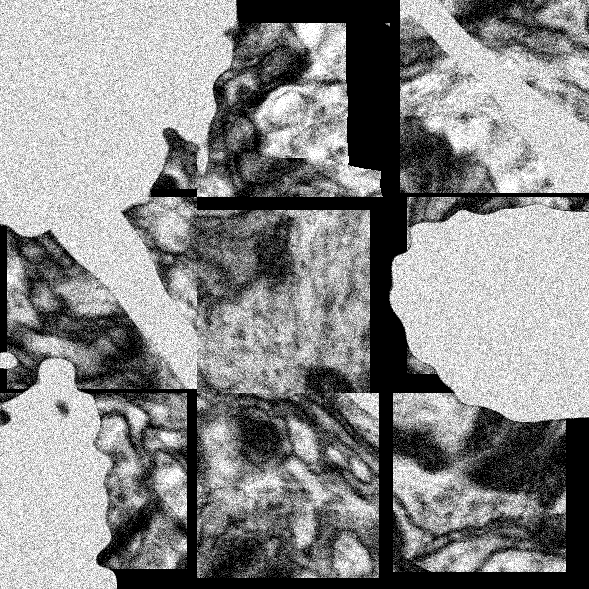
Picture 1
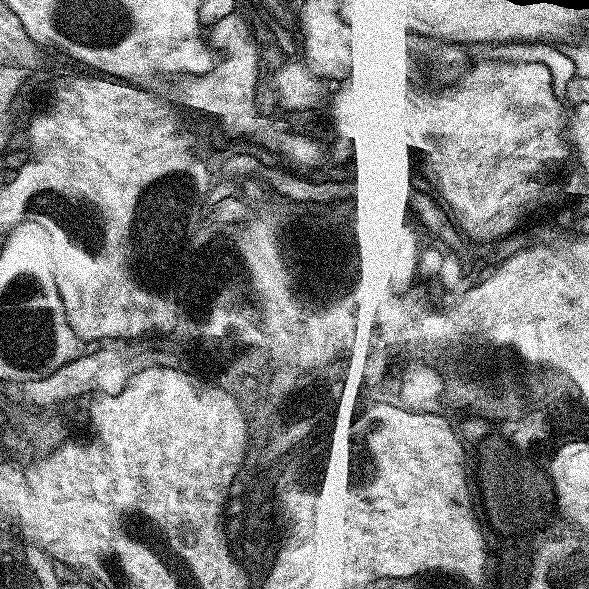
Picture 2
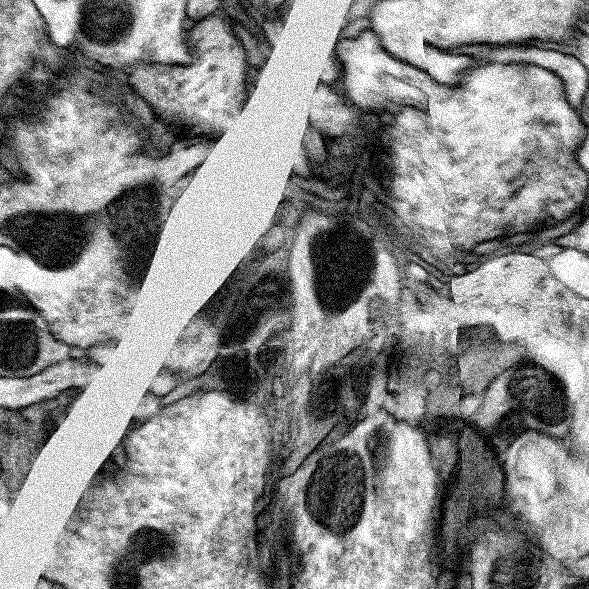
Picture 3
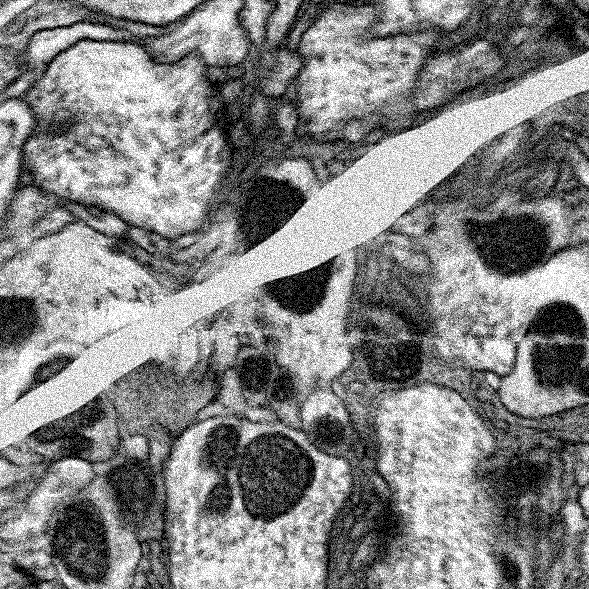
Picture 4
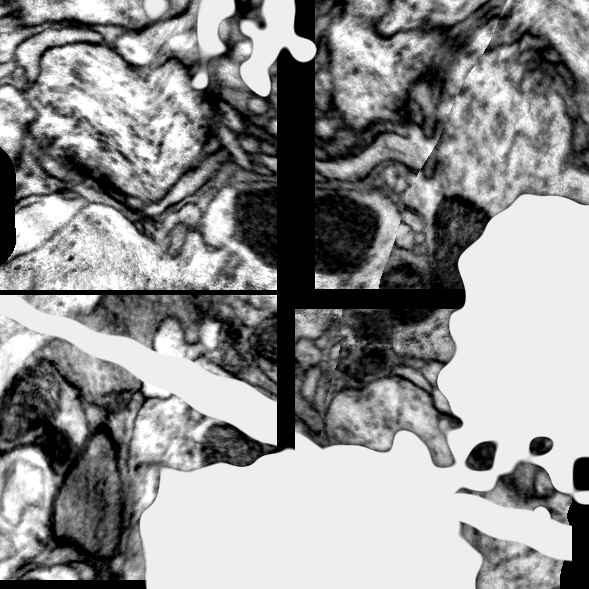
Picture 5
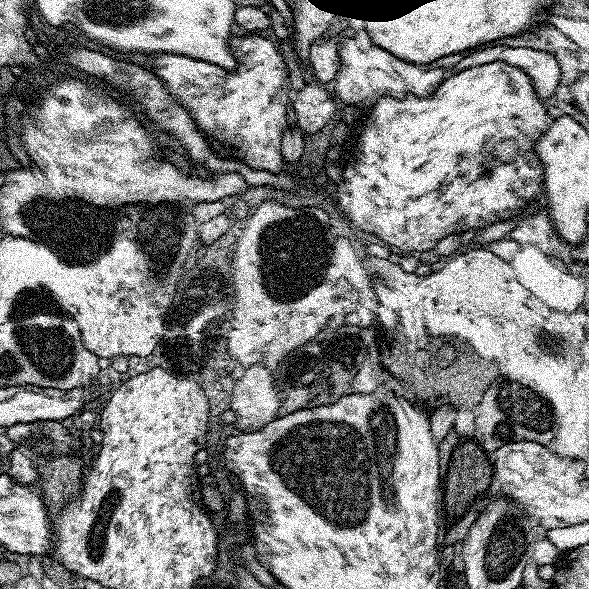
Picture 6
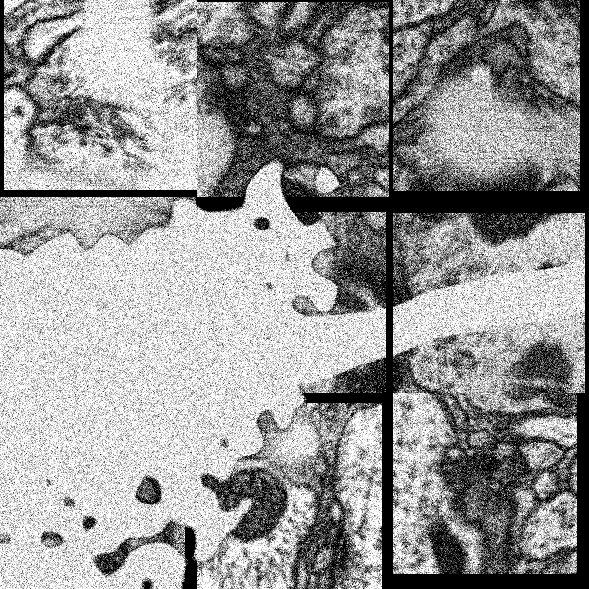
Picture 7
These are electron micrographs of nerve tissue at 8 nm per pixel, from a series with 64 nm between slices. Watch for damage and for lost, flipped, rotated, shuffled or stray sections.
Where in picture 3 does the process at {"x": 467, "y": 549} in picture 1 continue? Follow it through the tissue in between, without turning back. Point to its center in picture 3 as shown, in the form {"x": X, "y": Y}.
{"x": 17, "y": 393}

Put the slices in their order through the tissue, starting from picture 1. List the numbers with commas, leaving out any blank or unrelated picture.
1, 2, 5, 3, 6, 7, 4

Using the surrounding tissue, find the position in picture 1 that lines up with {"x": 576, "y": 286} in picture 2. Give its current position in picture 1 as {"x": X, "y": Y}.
{"x": 532, "y": 71}

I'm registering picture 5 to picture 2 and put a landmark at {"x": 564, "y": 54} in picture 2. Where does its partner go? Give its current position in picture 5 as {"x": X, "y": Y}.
{"x": 25, "y": 40}

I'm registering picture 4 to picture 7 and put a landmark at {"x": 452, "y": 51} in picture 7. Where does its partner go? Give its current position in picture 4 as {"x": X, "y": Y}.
{"x": 462, "y": 71}

